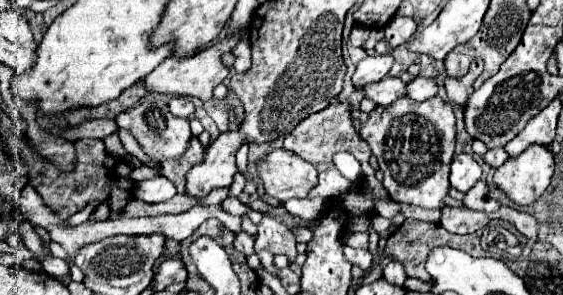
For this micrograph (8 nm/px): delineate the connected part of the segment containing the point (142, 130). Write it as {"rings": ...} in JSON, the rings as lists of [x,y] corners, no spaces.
{"rings":[[[143,98],[139,100],[131,110],[119,114],[115,118],[119,128],[127,128],[135,140],[139,142],[141,150],[155,160],[157,164],[161,164],[163,160],[169,158],[179,158],[185,154],[185,150],[189,148],[191,142],[191,128],[189,128],[189,120],[185,118],[175,118],[169,110],[167,104],[163,100],[153,100],[153,98]]]}

